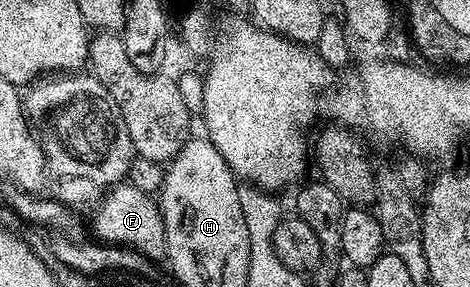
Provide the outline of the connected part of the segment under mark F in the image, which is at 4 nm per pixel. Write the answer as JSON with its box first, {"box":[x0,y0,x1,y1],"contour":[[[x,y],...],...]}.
{"box":[89,181,166,261],"contour":[[[122,181],[111,187],[93,209],[95,212],[91,215],[91,223],[89,219],[89,231],[94,238],[104,243],[115,243],[118,247],[132,247],[153,261],[166,260],[165,221],[158,202],[152,196],[141,193],[141,189],[132,183]]]}

